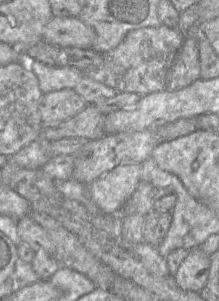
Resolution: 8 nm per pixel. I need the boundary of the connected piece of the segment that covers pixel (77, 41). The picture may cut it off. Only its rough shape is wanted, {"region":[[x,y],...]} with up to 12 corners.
{"region":[[53,17],[43,41],[90,49],[94,29],[78,17]]}

